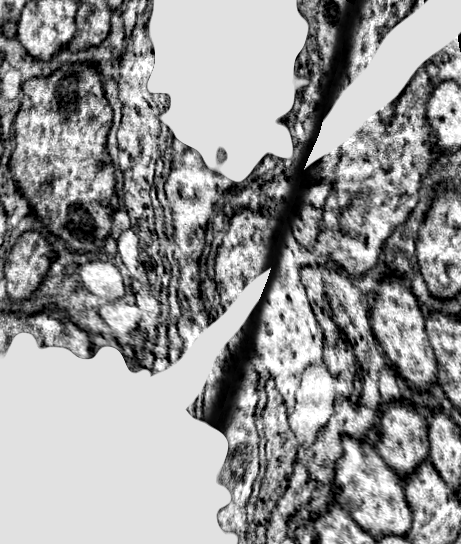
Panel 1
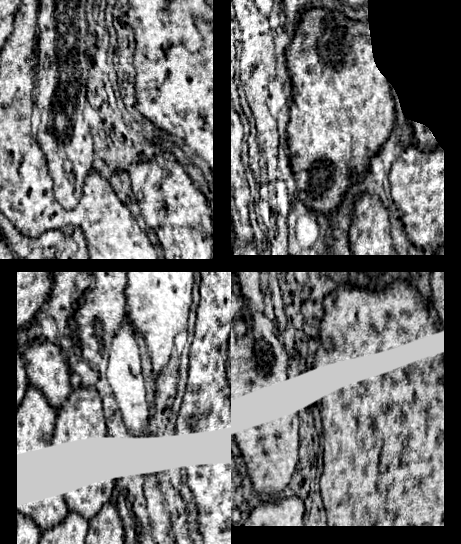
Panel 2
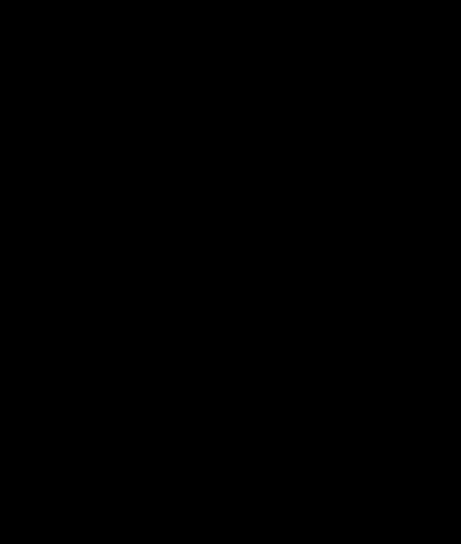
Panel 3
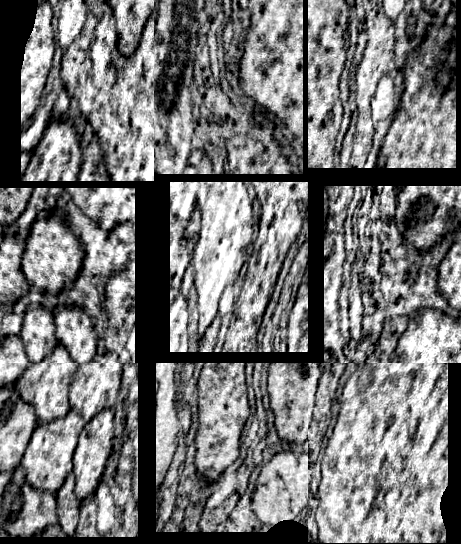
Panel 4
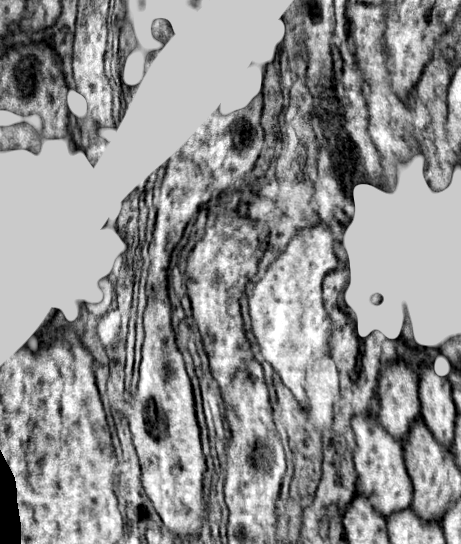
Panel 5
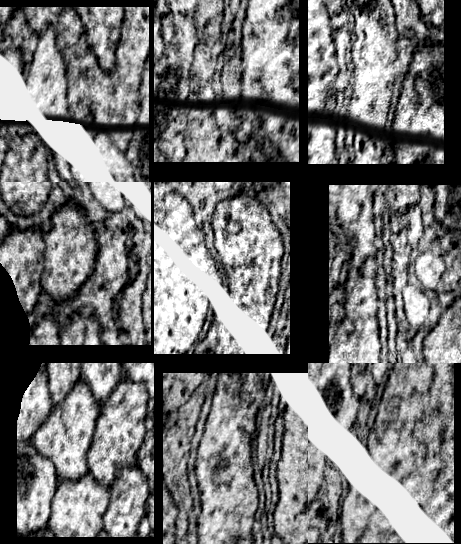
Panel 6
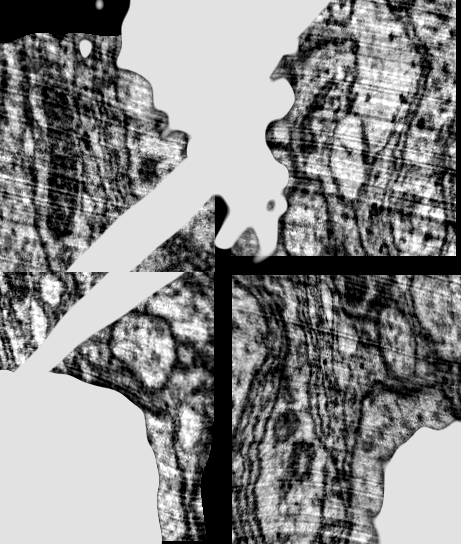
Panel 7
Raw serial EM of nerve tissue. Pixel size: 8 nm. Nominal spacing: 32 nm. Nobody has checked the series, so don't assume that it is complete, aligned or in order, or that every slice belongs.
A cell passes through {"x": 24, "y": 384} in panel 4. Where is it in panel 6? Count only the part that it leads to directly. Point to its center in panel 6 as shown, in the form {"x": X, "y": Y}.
{"x": 67, "y": 435}

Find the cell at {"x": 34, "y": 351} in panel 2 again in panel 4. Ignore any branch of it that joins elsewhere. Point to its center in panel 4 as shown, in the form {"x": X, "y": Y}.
{"x": 76, "y": 331}

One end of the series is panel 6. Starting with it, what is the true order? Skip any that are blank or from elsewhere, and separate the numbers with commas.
6, 5, 1, 7, 2, 4

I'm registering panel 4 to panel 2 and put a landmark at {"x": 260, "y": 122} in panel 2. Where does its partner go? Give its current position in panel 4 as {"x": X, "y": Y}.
{"x": 359, "y": 124}

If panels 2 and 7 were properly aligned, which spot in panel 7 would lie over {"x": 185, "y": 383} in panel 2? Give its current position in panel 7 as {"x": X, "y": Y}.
{"x": 402, "y": 163}

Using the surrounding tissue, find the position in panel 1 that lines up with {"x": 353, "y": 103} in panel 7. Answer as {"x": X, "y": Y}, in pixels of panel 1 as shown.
{"x": 314, "y": 344}

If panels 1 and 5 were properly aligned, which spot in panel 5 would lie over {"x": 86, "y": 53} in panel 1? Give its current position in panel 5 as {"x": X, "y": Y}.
{"x": 40, "y": 35}

